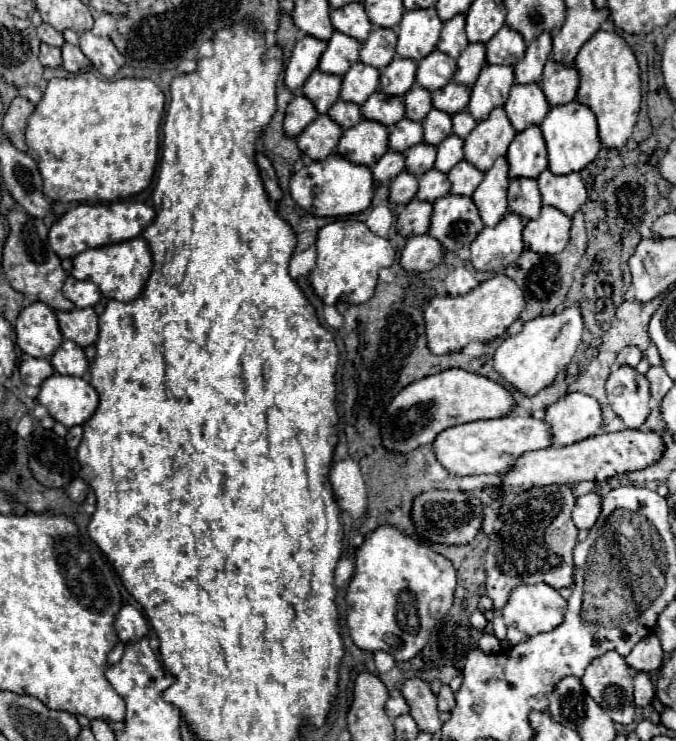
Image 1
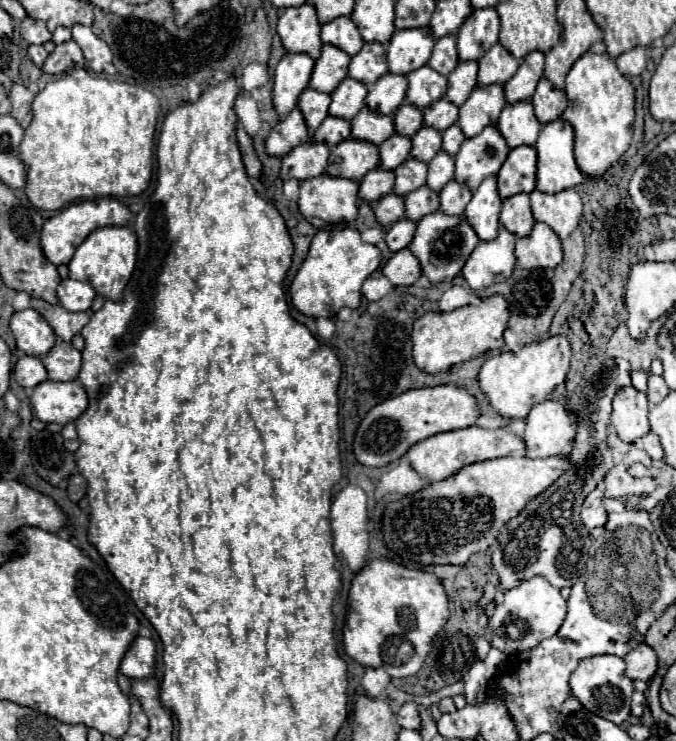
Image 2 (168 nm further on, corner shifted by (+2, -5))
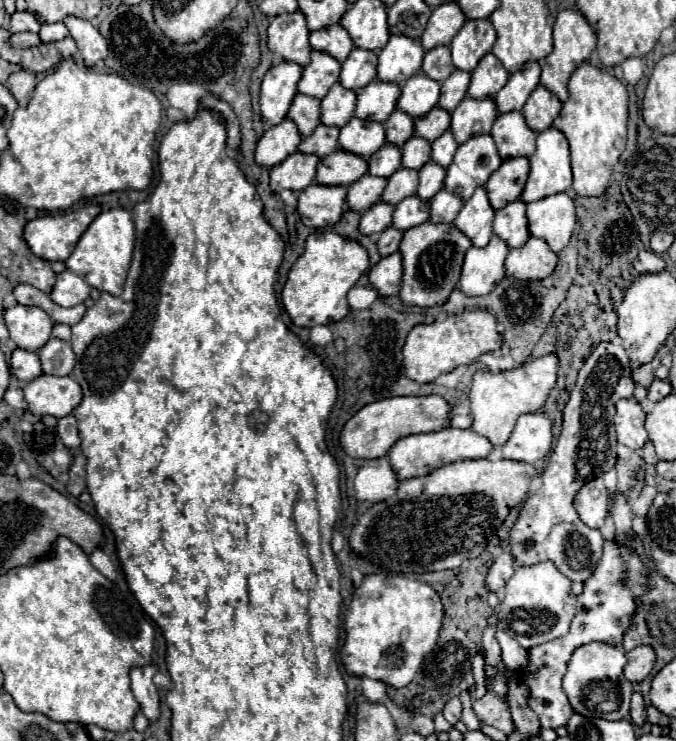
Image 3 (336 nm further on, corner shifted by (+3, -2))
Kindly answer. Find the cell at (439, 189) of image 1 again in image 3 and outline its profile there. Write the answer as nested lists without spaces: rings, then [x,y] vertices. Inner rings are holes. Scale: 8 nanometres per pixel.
[[[412,195],[394,207],[392,227],[400,227],[400,231],[406,231],[420,223],[426,223],[428,217],[430,217],[430,203]]]

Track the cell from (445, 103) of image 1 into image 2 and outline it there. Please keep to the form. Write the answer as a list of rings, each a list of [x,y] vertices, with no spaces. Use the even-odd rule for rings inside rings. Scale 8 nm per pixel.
[[[441,98],[441,100],[433,102],[433,106],[423,108],[425,124],[433,126],[441,132],[457,122],[457,114],[459,114],[459,108],[453,102],[449,102],[447,98]]]

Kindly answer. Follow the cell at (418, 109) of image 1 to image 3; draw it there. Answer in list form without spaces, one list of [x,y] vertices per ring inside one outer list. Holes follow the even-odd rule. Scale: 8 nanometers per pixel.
[[[396,109],[384,123],[384,129],[386,129],[386,141],[402,147],[414,135],[414,121],[410,115]]]

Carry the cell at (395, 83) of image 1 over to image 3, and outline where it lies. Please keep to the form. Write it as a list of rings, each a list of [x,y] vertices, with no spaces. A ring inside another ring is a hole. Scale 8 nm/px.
[[[372,81],[358,95],[356,115],[360,115],[360,119],[376,119],[378,123],[384,123],[396,109],[398,97],[400,97],[398,85]]]

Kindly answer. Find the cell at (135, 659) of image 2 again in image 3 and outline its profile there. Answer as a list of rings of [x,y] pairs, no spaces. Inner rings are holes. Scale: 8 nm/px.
[[[156,665],[134,667],[130,671],[134,697],[140,703],[142,713],[146,715],[148,721],[156,721],[160,717],[160,697],[158,697],[158,689],[152,683],[154,673],[156,673]]]

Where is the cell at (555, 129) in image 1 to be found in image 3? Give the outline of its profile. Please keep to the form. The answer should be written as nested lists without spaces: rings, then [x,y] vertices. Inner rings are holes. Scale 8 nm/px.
[[[550,127],[536,137],[536,151],[530,157],[530,175],[520,199],[532,203],[560,191],[570,191],[570,187],[572,171],[568,141],[558,129]]]

